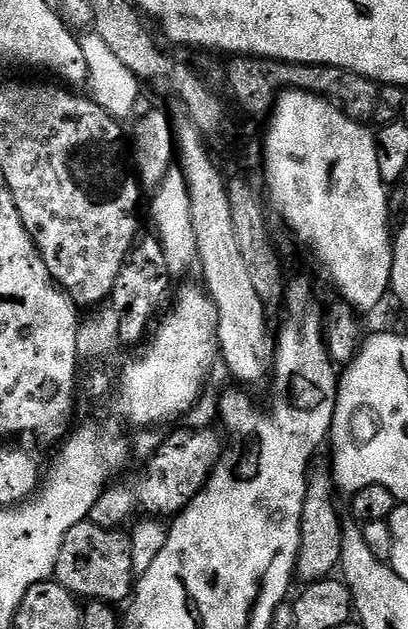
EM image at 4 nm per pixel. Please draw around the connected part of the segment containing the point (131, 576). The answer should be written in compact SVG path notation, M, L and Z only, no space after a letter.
M84 521L73 525L69 533L65 533L65 541L61 545L61 553L57 557L57 565L53 576L54 582L61 584L65 589L69 589L72 595L83 601L98 601L119 605L119 602L130 600L133 588L137 582L137 576L133 571L131 540L119 529L102 527L90 521Z

